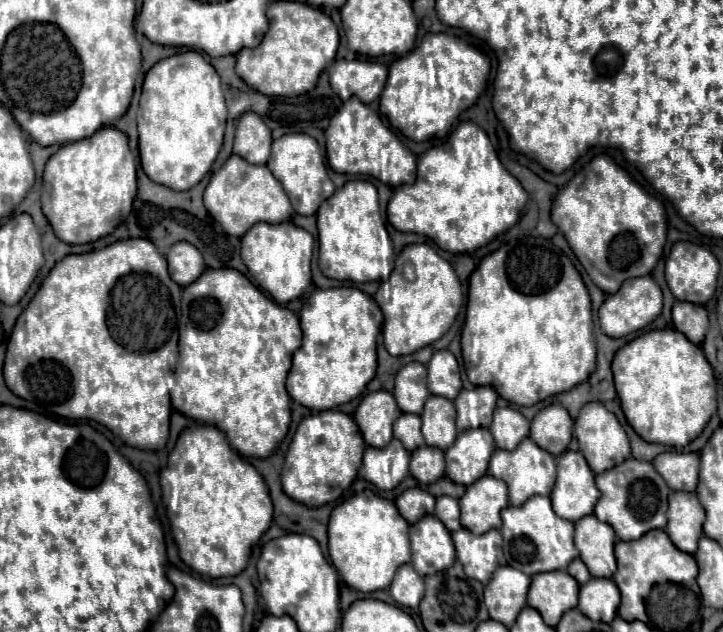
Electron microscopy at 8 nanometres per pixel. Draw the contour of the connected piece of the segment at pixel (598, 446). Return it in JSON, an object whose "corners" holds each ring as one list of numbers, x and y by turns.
{"corners":[[585,404,581,408,577,424,575,424,575,434,579,440,579,450,595,474,601,474,601,470,609,470,631,456,631,448,629,448,625,430,621,428,615,414,609,412,603,404]]}

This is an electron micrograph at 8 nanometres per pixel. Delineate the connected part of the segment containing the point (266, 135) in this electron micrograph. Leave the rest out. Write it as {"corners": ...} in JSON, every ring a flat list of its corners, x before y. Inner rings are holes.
{"corners":[[245,112,239,118,233,152,249,164,267,164,271,152,271,130,255,112]]}

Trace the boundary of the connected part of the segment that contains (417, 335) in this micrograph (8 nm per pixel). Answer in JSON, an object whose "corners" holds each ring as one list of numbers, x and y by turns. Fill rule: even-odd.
{"corners":[[429,244,405,246,395,259,391,278,381,282,374,299,384,315,383,340,391,356,413,354,439,340,464,304,463,288,455,270],[407,262,409,276,405,274]]}

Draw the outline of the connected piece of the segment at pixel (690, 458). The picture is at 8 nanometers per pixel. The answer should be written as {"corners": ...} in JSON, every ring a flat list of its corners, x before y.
{"corners":[[665,452,653,460,653,466,665,478,671,490,695,492,697,476,699,476,699,454]]}

